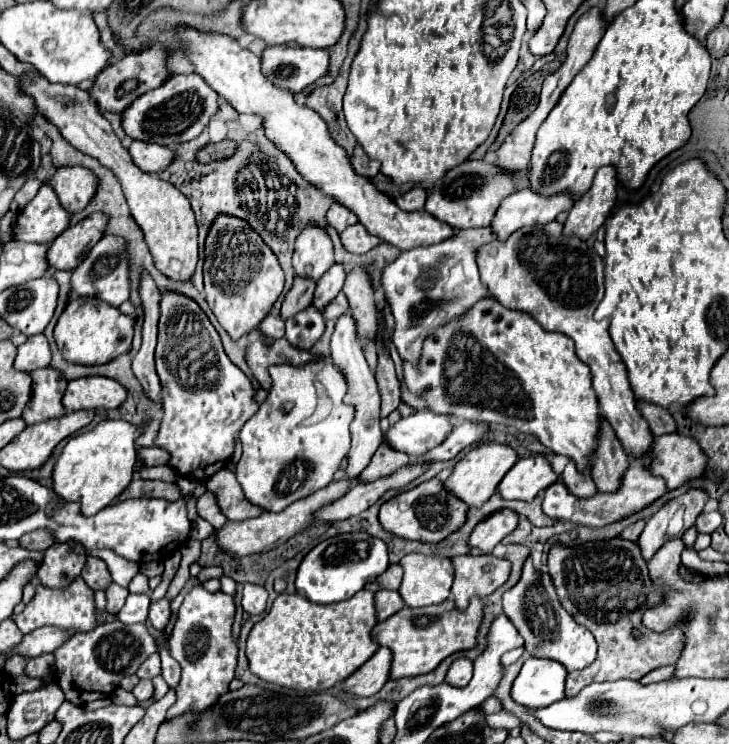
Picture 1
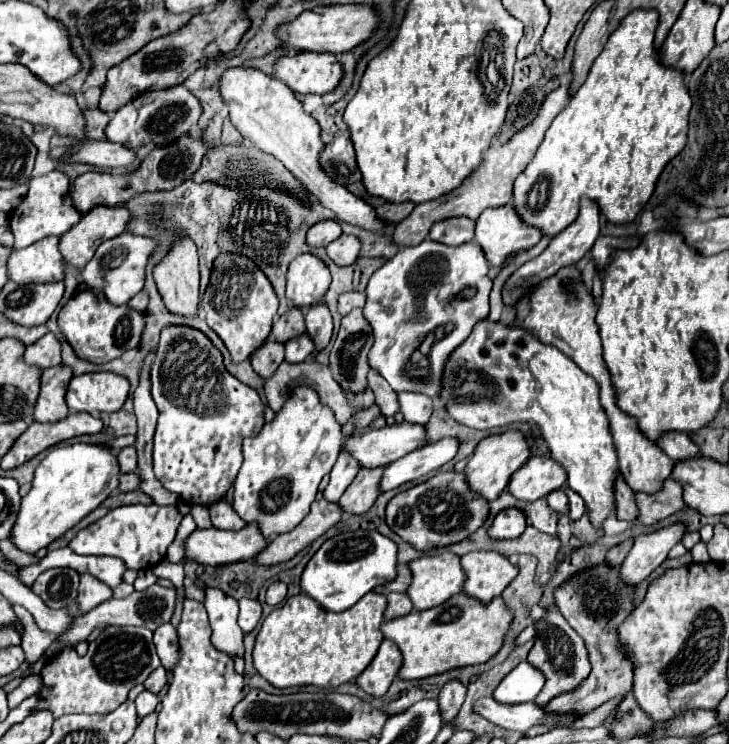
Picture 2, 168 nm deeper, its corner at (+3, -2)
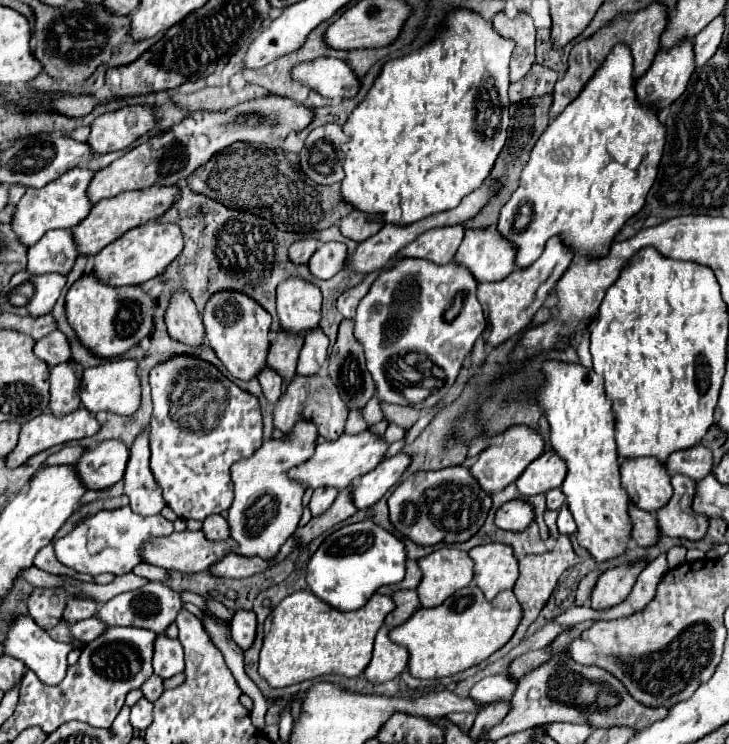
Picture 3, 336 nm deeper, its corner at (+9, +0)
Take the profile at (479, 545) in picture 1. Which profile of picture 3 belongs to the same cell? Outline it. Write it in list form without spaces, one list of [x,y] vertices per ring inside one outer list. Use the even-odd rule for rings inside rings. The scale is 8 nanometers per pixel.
[[[510,500],[496,510],[496,526],[502,530],[522,530],[534,520],[532,504],[524,500]]]

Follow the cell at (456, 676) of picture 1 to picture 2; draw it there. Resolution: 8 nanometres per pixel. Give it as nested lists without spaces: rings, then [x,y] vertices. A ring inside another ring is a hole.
[[[452,680],[442,688],[438,702],[440,702],[440,714],[444,714],[444,722],[450,722],[458,714],[464,698],[466,698],[466,686],[460,684],[458,680]]]

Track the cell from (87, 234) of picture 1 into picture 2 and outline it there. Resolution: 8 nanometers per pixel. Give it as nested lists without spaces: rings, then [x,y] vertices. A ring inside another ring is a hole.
[[[96,206],[60,238],[60,252],[66,264],[82,268],[94,256],[96,248],[126,232],[132,214],[126,206]]]

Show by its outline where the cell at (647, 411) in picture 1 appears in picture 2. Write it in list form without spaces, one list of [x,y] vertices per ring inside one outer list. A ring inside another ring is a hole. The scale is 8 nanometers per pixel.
[[[670,432],[670,434],[664,434],[664,438],[660,438],[658,446],[676,462],[680,460],[690,460],[694,456],[700,456],[700,450],[698,446],[690,440],[688,434],[684,432]]]

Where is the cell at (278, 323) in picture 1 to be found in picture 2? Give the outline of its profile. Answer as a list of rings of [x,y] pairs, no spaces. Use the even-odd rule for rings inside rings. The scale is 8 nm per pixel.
[[[268,340],[252,356],[252,368],[264,380],[276,372],[276,366],[280,366],[280,362],[284,362],[284,346],[272,340]]]

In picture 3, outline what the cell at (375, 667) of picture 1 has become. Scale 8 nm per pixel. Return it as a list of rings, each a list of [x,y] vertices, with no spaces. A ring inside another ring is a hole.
[[[382,626],[376,634],[374,656],[362,676],[372,684],[382,684],[404,672],[406,662],[408,662],[408,652],[402,646],[394,644],[388,638],[388,628]]]

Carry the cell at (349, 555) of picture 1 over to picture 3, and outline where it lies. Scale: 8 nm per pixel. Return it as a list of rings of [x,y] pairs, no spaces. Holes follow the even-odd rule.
[[[372,520],[344,526],[332,532],[320,548],[312,554],[306,568],[308,588],[336,610],[356,610],[368,602],[376,588],[386,584],[396,584],[404,578],[404,544],[376,526]]]

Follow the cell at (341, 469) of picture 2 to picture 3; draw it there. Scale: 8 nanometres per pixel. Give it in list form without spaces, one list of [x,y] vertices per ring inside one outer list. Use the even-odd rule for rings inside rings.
[[[324,486],[324,488],[314,490],[314,496],[312,496],[310,504],[308,504],[312,516],[318,516],[318,514],[326,512],[326,508],[330,508],[330,504],[336,500],[336,496],[338,496],[338,488]]]

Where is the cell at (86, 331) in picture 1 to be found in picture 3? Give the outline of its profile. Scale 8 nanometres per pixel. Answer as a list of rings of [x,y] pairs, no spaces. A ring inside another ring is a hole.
[[[86,274],[66,294],[66,318],[80,344],[98,358],[120,356],[152,332],[154,300],[136,288],[110,288],[96,276]]]

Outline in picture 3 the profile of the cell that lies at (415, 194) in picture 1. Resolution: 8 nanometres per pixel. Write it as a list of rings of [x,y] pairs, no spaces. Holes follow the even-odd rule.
[[[354,210],[350,216],[342,218],[340,222],[340,232],[356,242],[364,242],[366,238],[374,236],[380,228],[384,226],[382,218],[370,218],[366,212],[360,212],[360,210]]]

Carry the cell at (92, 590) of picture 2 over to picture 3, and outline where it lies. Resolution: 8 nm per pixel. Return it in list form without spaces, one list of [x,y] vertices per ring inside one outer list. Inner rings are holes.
[[[70,596],[64,618],[66,620],[82,620],[82,618],[92,618],[94,612],[98,612],[98,602],[88,596]]]

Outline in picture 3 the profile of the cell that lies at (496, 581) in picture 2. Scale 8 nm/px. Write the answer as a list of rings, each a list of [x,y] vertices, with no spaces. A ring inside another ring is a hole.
[[[490,542],[472,548],[468,556],[474,560],[474,584],[484,592],[486,600],[514,586],[518,578],[518,560],[510,546]]]

